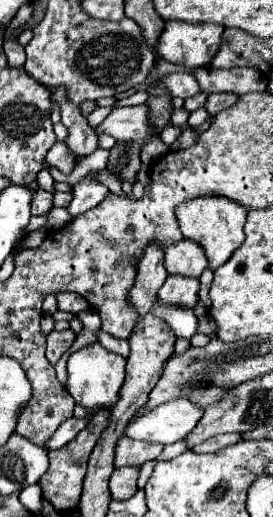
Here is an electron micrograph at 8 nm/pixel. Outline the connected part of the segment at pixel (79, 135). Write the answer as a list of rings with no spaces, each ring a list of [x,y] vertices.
[[[60,86],[52,88],[52,90],[54,90],[54,100],[60,106],[62,124],[68,128],[66,146],[74,158],[86,158],[88,154],[92,154],[98,148],[98,136],[90,128],[88,120],[80,114],[78,106],[74,106],[66,100],[66,90]]]

